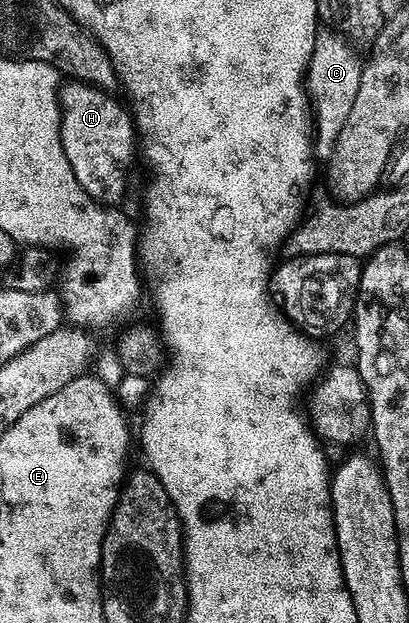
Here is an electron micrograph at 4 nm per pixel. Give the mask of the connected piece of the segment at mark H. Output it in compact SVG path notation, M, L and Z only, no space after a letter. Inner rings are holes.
M68 79L59 89L59 133L65 158L69 158L69 166L73 166L81 186L91 196L115 202L123 192L127 167L137 156L137 133L124 101L114 100L107 92L110 91L86 80Z

